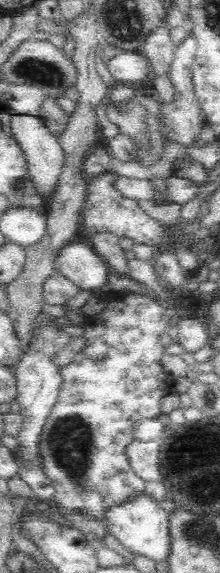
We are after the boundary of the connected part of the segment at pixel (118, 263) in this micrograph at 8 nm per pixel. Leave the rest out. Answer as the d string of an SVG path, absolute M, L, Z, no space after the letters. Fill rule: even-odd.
M101 228L90 233L94 251L106 259L114 270L117 270L122 276L128 276L127 260L124 256L124 250L119 244L119 235Z

